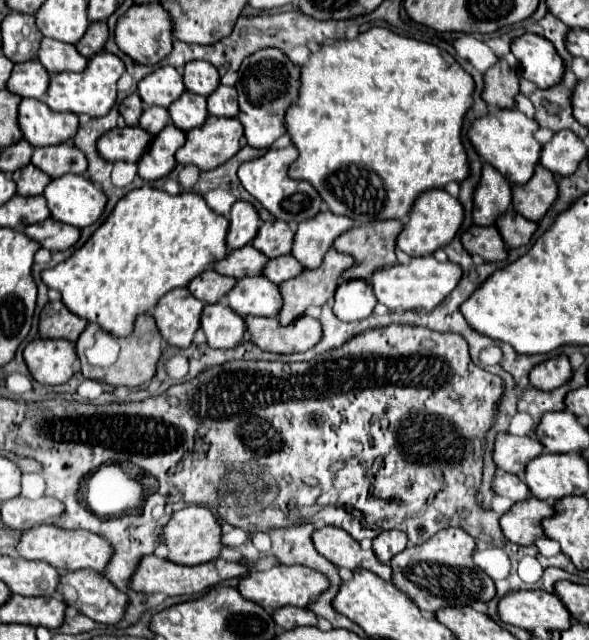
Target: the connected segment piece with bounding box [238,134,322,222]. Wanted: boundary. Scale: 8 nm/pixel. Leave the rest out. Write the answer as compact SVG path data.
M290 134L280 136L274 142L274 148L282 148L282 150L274 150L270 148L262 158L250 160L246 164L240 166L238 170L238 178L242 182L242 186L270 212L274 214L278 220L284 222L304 222L308 218L314 218L320 210L322 210L322 196L316 192L316 188L310 182L304 180L294 180L288 176L288 166L298 158L298 150L296 146L290 146Z

